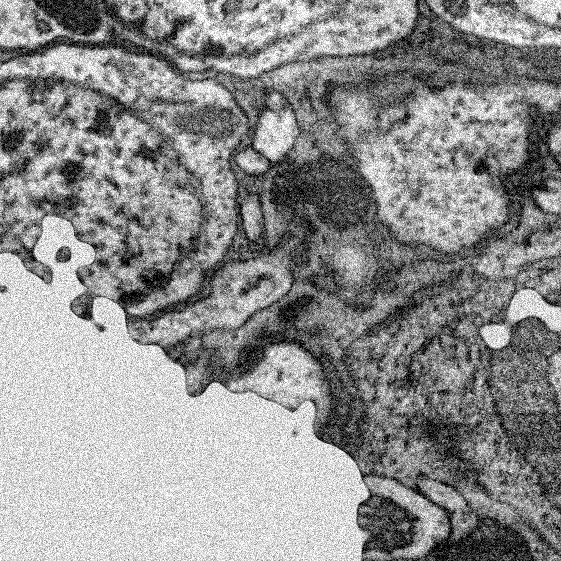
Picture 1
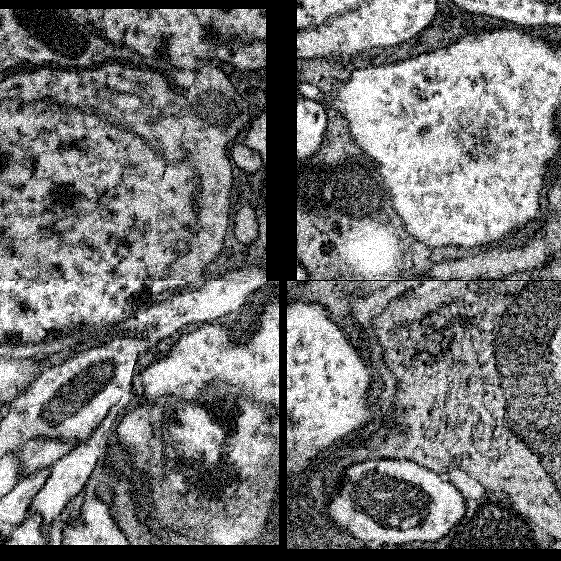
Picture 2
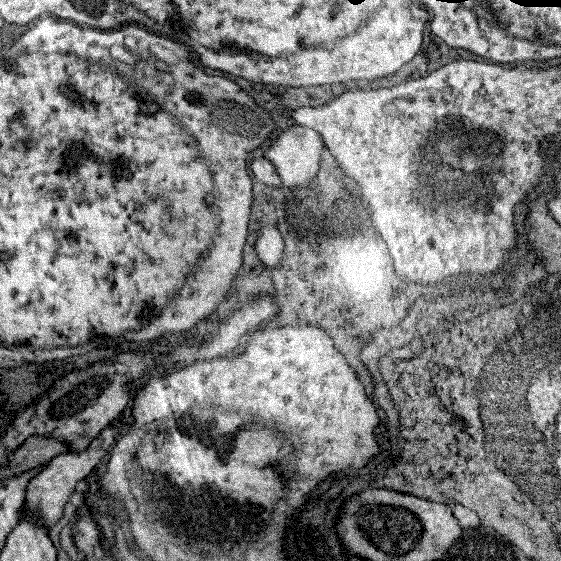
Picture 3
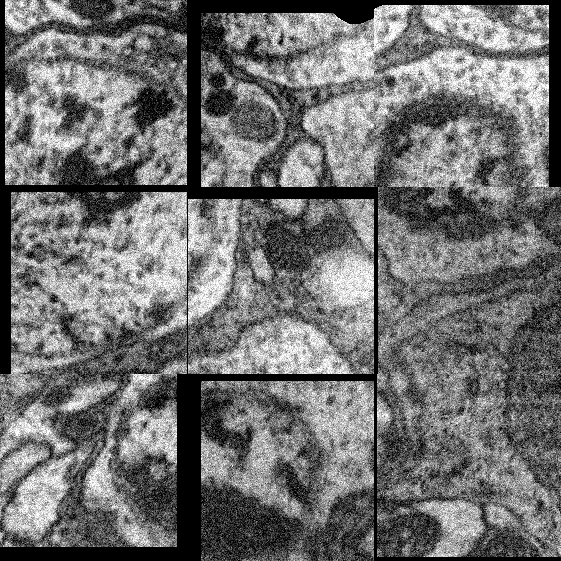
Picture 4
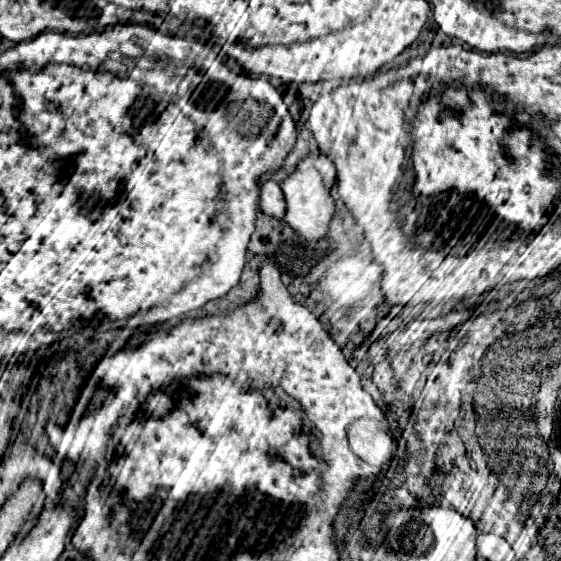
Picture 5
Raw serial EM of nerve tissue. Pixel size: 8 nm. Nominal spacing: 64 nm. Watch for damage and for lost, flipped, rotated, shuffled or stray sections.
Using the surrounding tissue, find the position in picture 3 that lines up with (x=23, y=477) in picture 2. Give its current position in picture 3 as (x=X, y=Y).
(x=30, y=461)

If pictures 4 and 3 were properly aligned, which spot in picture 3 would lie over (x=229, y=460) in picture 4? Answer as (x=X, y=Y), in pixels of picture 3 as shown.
(x=212, y=461)

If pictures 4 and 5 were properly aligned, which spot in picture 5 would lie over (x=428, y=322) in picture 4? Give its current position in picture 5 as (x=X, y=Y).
(x=405, y=333)

